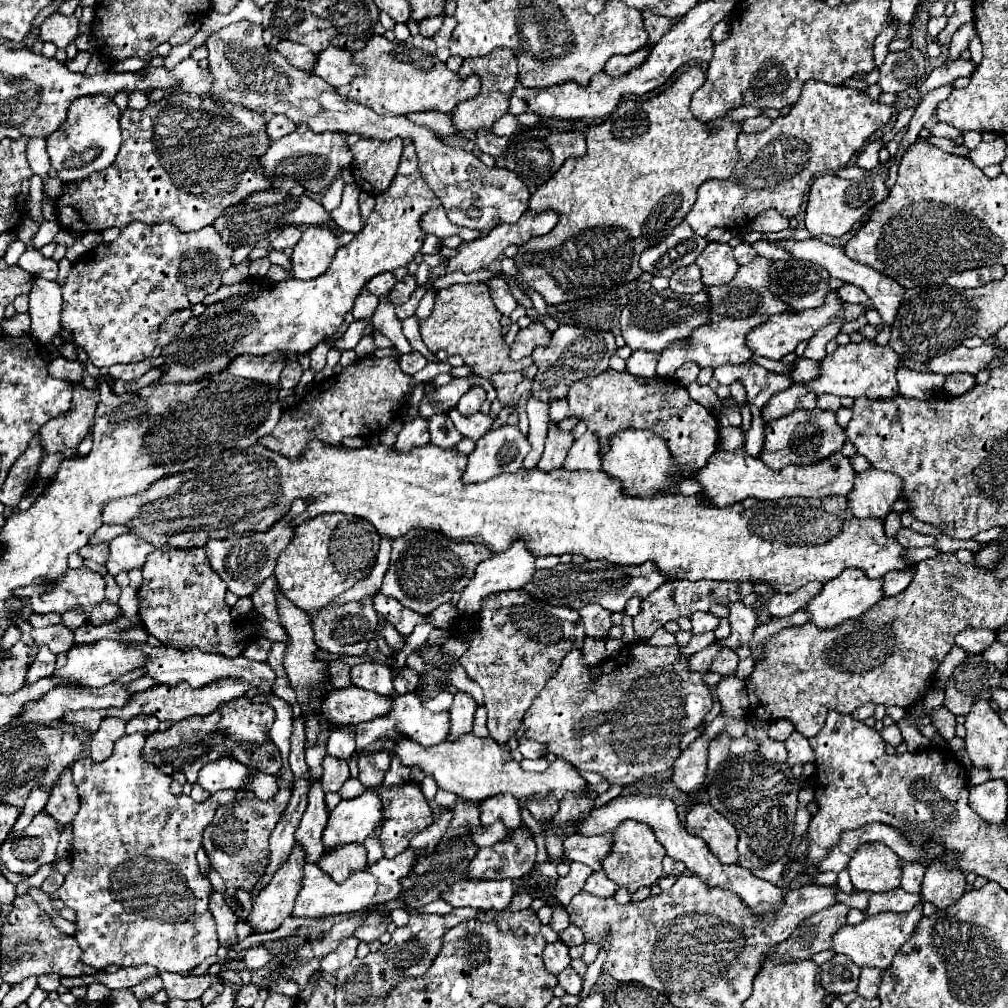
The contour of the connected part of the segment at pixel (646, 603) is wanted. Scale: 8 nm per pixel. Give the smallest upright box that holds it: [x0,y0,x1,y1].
[633,580,753,640]

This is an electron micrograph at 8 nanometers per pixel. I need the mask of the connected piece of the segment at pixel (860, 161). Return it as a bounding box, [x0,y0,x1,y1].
[857,138,881,170]

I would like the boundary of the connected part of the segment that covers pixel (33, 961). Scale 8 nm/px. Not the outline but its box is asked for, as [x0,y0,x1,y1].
[1,894,101,984]

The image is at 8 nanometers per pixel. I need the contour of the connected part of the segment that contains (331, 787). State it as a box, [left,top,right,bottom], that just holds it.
[321,756,349,792]

